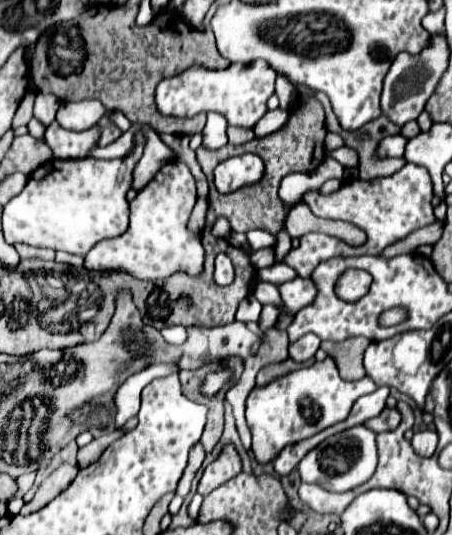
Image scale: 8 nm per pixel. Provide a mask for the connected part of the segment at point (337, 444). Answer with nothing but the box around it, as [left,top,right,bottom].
[298,425,376,493]

